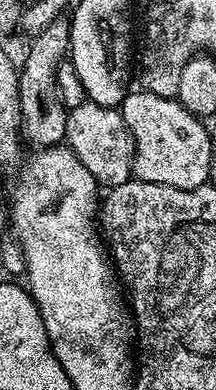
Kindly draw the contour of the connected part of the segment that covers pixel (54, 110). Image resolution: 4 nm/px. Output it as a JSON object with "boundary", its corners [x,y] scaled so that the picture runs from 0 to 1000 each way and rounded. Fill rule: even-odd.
{"boundary":[[[264,51],[227,62],[185,87],[144,100],[130,151],[88,172],[93,305],[102,344],[148,379],[269,374],[301,362],[319,277],[296,267],[259,205],[273,169],[319,146],[319,59]]]}

